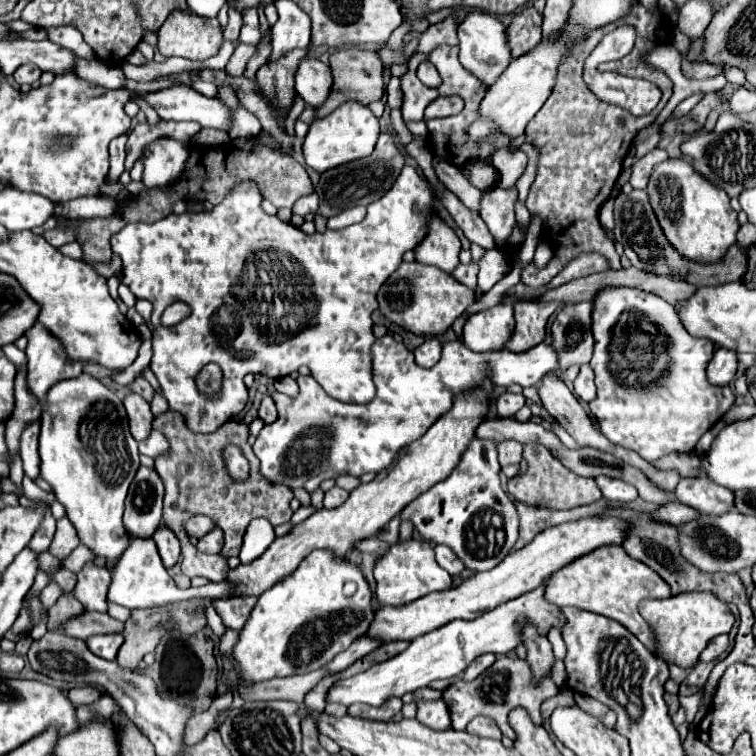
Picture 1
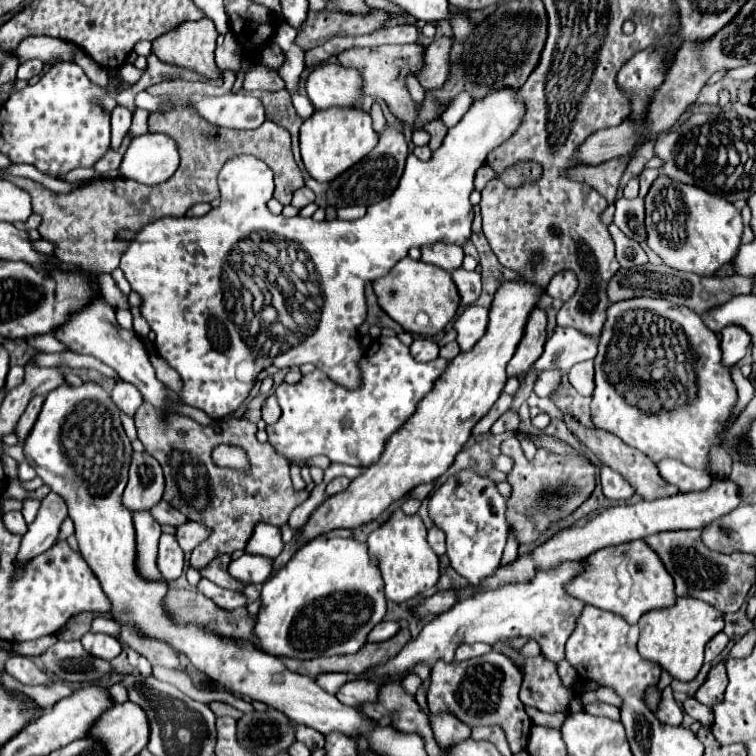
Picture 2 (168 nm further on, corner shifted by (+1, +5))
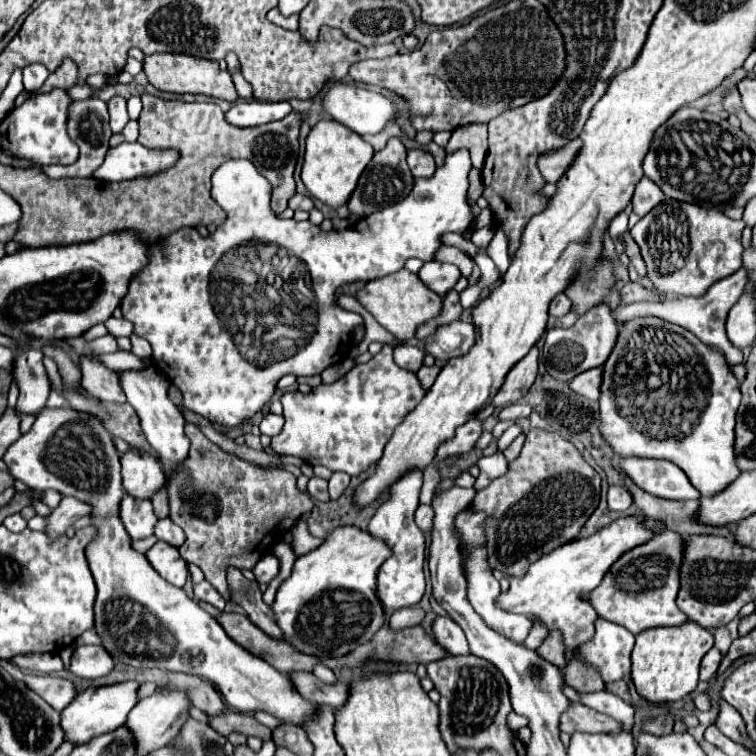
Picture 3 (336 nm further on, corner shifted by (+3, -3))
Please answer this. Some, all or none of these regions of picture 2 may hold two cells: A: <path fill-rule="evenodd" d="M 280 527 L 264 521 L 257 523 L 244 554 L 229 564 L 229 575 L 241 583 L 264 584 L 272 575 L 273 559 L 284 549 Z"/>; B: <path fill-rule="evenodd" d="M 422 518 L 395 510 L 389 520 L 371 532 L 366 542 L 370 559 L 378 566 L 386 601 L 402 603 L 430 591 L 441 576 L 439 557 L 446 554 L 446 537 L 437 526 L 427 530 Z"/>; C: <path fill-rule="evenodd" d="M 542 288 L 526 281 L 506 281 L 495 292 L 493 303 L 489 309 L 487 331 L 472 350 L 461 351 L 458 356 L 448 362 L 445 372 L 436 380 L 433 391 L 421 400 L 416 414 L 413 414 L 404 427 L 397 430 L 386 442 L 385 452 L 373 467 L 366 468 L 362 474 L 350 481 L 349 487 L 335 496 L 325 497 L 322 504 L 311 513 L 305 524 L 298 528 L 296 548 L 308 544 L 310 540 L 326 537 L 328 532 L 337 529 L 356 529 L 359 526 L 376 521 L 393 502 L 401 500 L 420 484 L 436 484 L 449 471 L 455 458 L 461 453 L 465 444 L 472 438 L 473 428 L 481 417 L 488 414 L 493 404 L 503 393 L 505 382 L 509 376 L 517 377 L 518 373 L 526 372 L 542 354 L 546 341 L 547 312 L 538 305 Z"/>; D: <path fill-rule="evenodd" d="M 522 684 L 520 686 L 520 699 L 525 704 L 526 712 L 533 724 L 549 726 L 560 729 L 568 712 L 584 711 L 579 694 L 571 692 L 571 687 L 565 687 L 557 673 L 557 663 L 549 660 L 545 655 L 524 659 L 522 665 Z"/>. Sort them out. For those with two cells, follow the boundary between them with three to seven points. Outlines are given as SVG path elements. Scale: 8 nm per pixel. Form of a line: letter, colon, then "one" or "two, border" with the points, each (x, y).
A: two, border (245, 553), (264, 555), (272, 559)
B: two, border (428, 530), (426, 532), (426, 541), (430, 549), (438, 557)
C: two, border (537, 305), (528, 312), (520, 340), (507, 360), (505, 372), (508, 376)
D: two, border (526, 707), (530, 705), (546, 712), (560, 710), (565, 714)

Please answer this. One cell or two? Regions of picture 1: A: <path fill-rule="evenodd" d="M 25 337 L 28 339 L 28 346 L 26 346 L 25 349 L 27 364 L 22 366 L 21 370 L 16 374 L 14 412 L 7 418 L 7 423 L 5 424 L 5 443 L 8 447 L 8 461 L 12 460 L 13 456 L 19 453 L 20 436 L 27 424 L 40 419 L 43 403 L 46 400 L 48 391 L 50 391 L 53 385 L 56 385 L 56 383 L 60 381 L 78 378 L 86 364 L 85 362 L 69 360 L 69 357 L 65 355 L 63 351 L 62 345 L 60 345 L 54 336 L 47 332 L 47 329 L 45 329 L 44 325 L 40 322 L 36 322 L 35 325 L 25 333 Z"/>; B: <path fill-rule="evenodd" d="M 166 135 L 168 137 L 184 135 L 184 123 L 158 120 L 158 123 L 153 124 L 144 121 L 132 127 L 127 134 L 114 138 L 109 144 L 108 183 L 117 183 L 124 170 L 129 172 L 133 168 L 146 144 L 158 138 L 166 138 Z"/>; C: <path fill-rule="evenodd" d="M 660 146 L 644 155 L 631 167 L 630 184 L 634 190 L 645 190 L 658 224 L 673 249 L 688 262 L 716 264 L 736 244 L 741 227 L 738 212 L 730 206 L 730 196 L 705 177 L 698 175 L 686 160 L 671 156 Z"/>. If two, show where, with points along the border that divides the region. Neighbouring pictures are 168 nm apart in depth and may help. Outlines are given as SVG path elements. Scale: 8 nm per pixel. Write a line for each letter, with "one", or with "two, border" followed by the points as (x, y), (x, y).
A: two, border (25, 365), (25, 384), (27, 390), (42, 404)
B: two, border (127, 134), (124, 146), (125, 169)
C: two, border (671, 156), (660, 162), (652, 170), (645, 189)

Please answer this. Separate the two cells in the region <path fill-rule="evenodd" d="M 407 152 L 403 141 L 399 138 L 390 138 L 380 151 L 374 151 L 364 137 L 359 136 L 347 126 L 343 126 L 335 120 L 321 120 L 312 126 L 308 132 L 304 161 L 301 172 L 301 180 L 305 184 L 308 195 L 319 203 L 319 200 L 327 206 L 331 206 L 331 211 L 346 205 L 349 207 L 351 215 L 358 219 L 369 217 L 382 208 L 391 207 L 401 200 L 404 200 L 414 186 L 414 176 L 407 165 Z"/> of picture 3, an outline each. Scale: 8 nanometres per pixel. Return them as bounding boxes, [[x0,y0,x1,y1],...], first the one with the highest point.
[[301,120,374,211],[347,138,414,219]]

